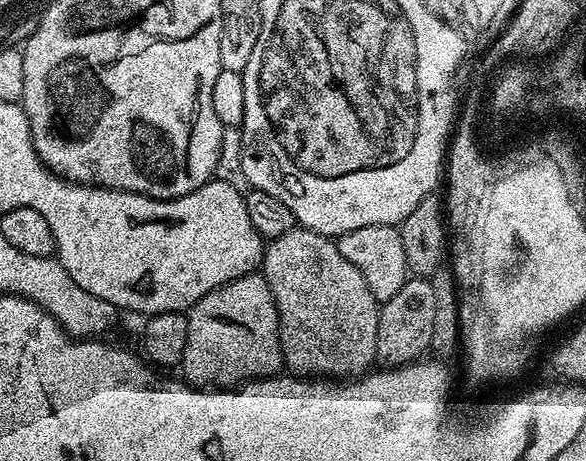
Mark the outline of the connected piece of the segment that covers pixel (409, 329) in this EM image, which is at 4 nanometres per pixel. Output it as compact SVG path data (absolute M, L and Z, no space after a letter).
M407 277L404 288L392 296L392 300L381 303L378 307L379 331L376 332L377 361L383 367L406 366L417 362L422 353L430 350L432 332L436 324L436 292L430 278Z

